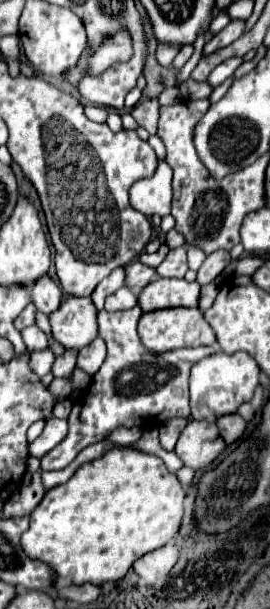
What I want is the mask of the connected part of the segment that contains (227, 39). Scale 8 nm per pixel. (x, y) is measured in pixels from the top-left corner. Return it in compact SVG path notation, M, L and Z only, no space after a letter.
M231 19L229 25L227 25L221 33L217 33L209 43L205 43L203 53L213 53L213 51L217 51L219 47L227 47L227 45L231 45L237 37L243 35L243 31L245 31L245 23L247 23L245 19Z

